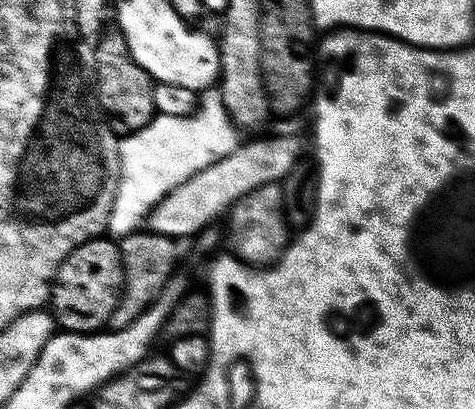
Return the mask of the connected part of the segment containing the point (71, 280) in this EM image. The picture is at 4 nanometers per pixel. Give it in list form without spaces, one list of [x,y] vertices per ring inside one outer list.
[[[105,235],[77,244],[56,270],[52,285],[52,315],[59,329],[68,332],[96,333],[105,329],[118,304],[124,277],[124,252]]]

